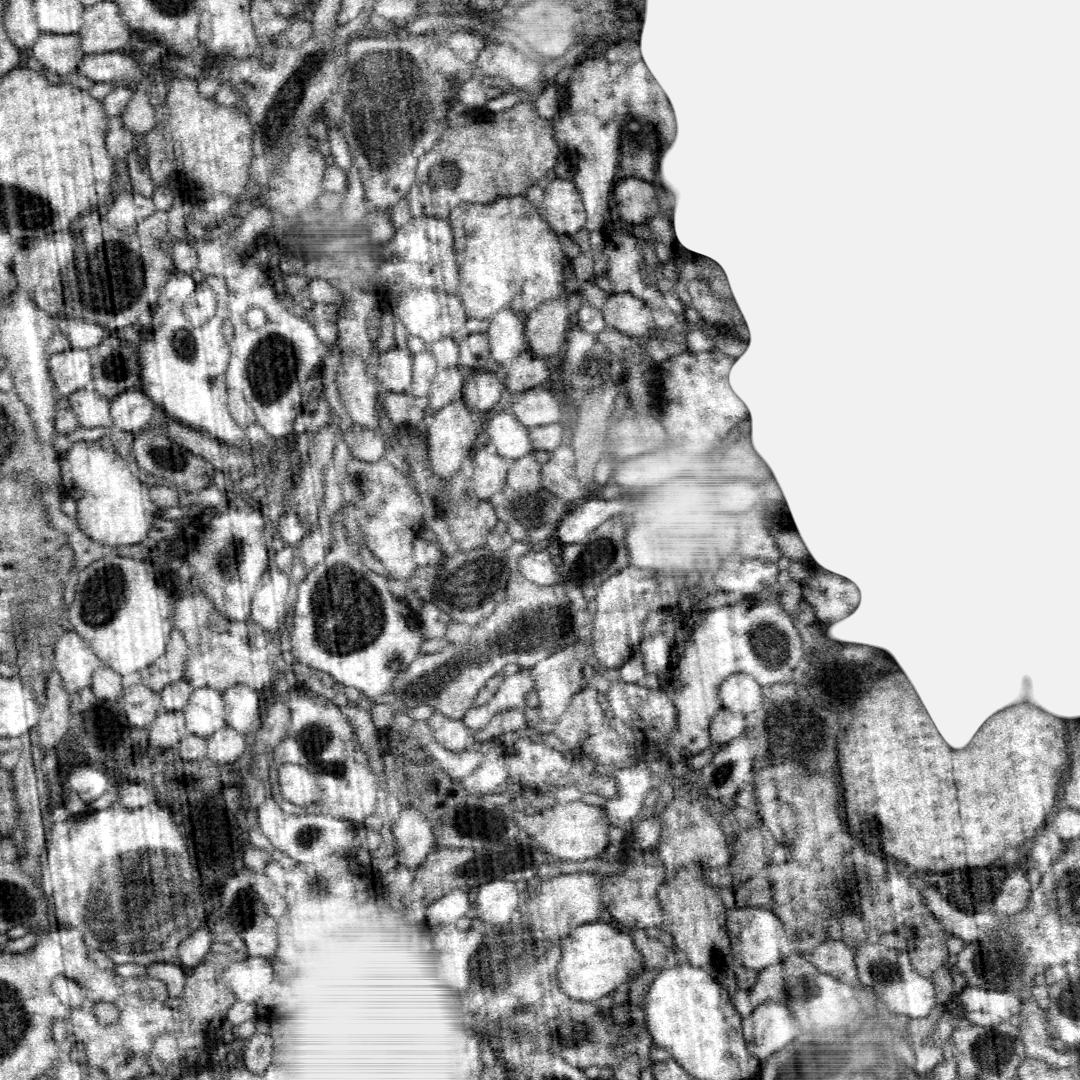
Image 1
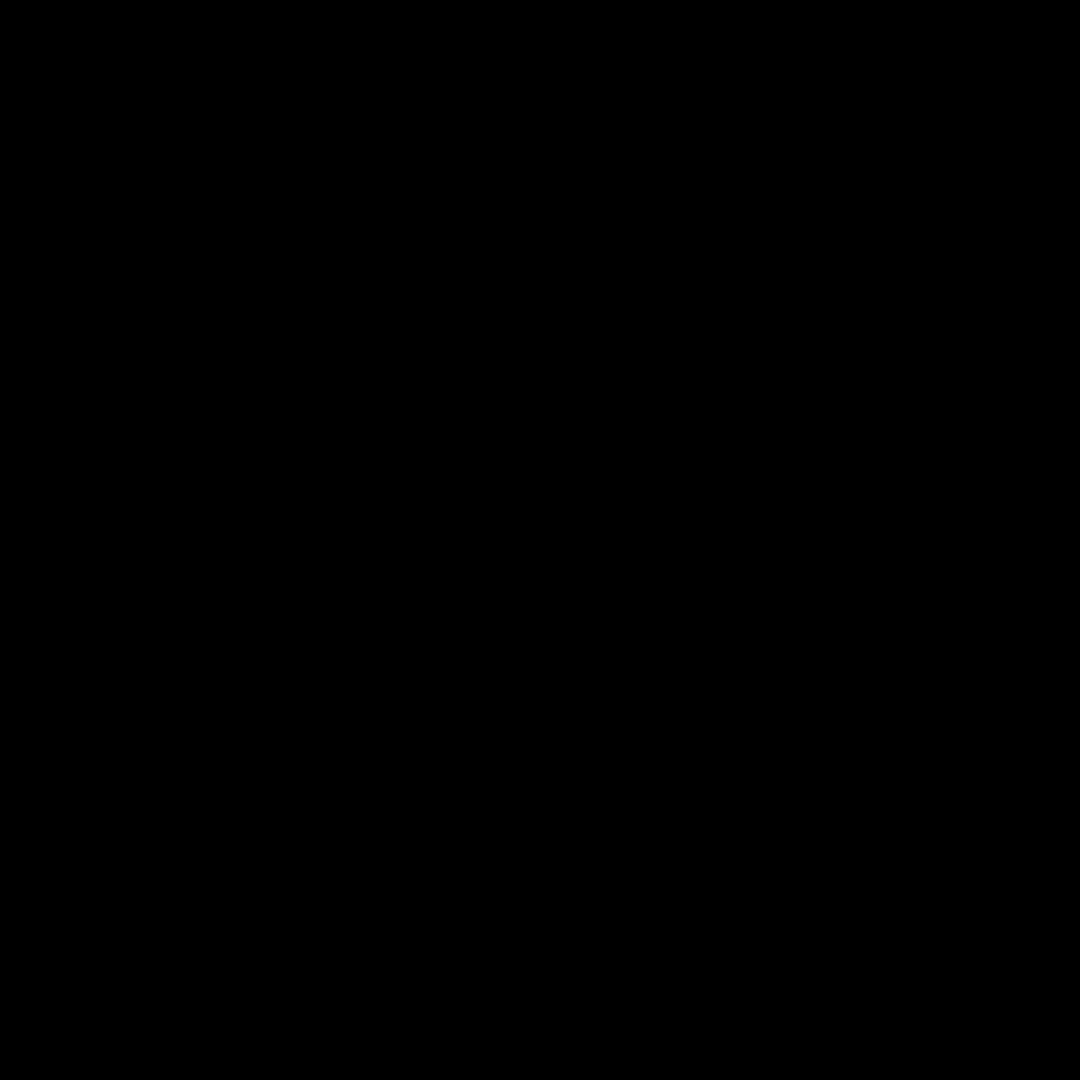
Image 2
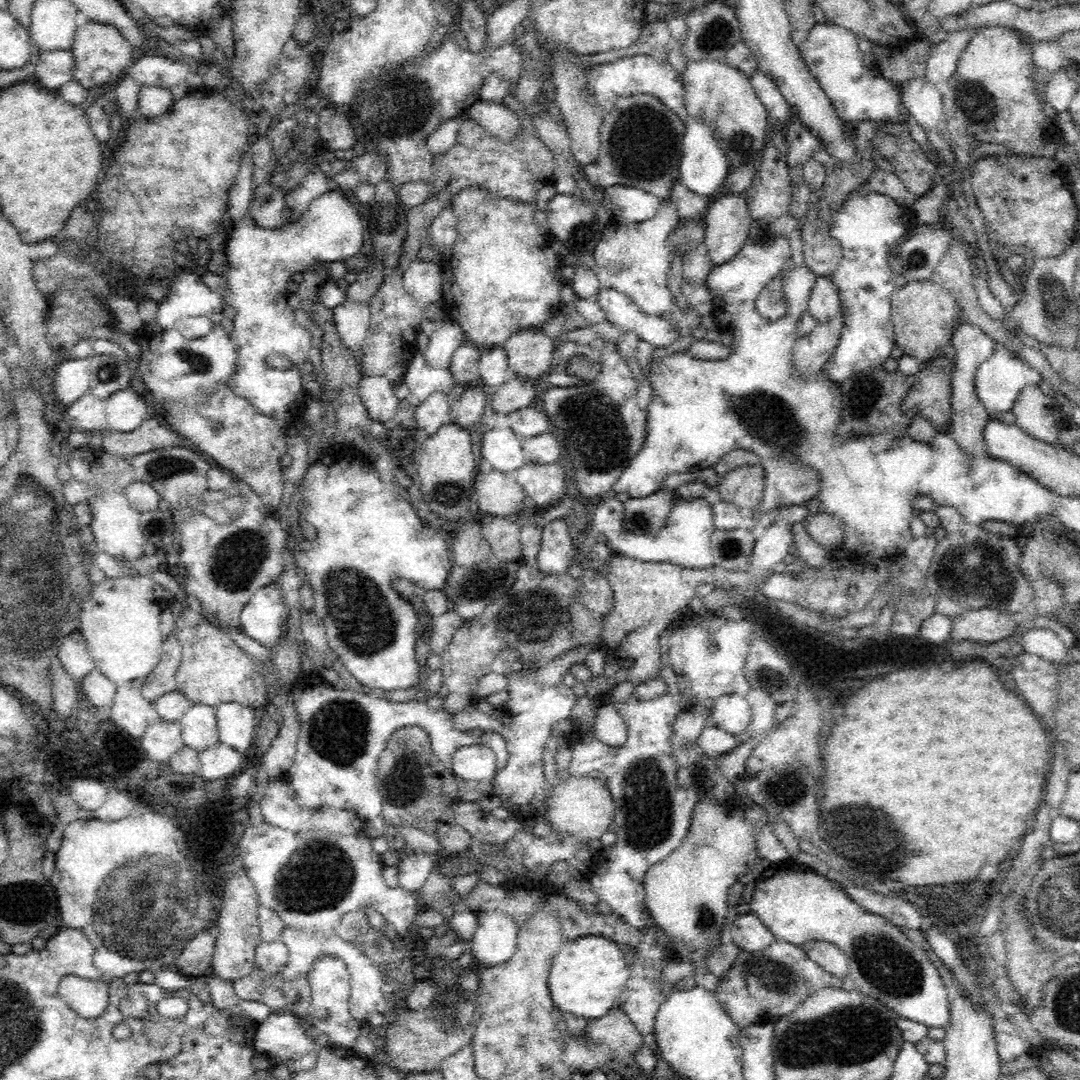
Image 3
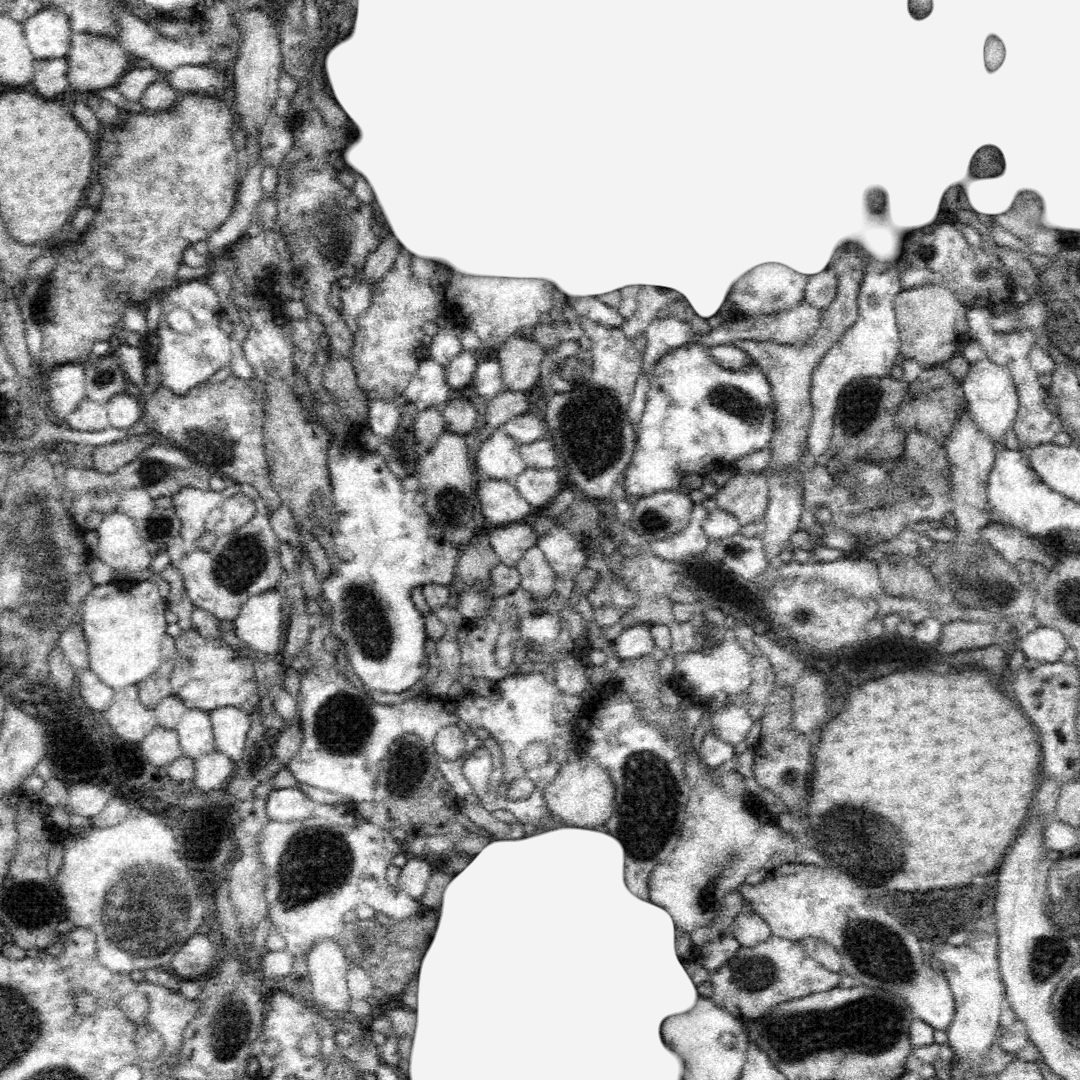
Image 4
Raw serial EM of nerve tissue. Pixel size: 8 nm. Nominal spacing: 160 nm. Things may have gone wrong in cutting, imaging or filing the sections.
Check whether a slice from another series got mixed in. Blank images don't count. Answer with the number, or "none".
none

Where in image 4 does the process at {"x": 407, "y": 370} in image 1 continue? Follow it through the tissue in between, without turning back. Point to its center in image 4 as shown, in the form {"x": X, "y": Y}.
{"x": 383, "y": 415}

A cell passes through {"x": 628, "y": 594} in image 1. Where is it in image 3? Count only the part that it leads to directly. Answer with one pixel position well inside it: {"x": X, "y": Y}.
{"x": 647, "y": 595}

